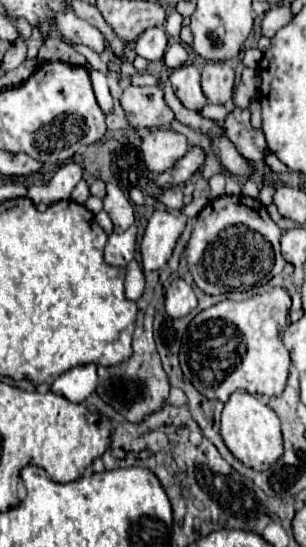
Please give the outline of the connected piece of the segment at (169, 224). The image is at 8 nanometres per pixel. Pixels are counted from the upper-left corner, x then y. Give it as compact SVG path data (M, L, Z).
M153 212L141 242L141 264L145 272L167 268L175 242L185 230L184 221L180 212Z

